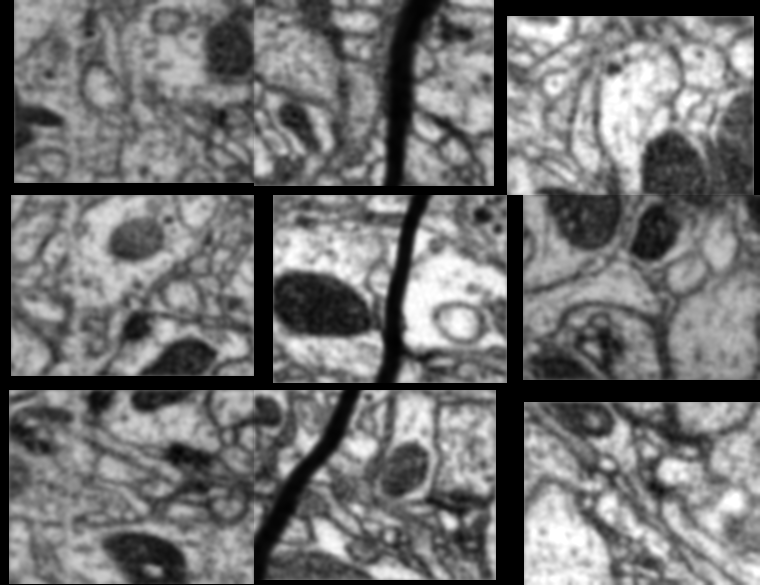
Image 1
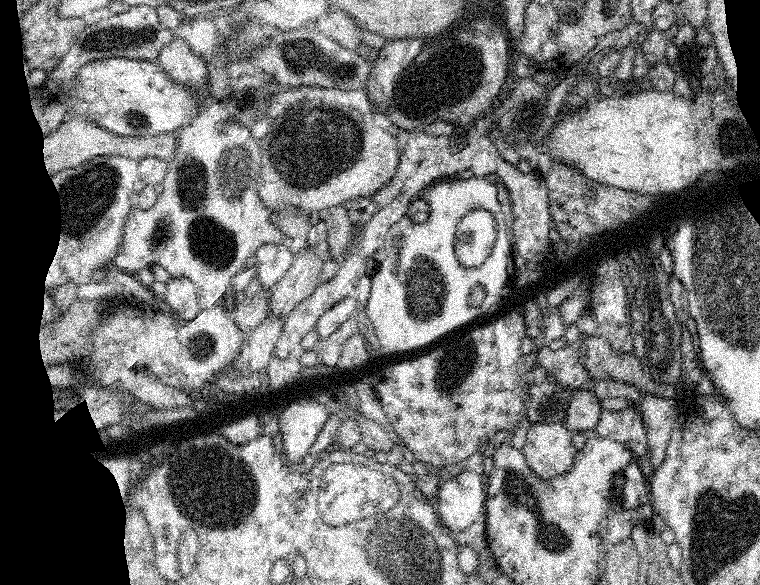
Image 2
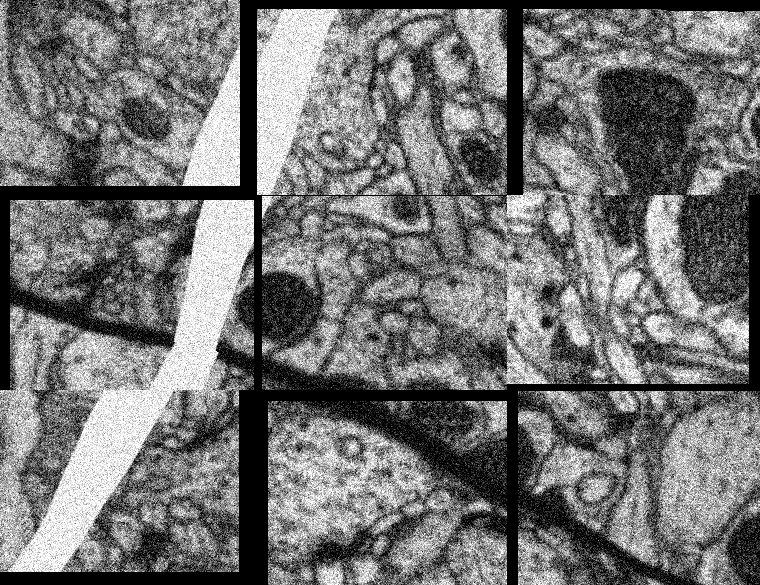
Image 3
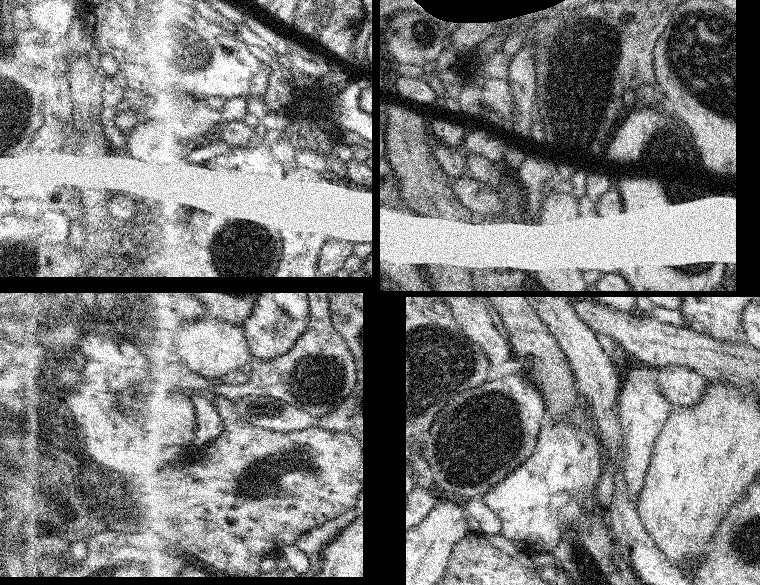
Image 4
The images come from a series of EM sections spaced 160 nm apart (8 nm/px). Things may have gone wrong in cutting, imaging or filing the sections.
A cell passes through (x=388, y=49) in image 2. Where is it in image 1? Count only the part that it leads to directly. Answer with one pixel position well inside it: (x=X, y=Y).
(x=532, y=316)

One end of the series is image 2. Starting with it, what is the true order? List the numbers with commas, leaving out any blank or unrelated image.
2, 1, 3, 4

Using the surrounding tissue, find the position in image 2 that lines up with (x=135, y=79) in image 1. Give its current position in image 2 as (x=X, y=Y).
(x=251, y=580)

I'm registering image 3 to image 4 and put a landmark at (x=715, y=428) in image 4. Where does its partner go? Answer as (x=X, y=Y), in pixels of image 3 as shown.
(x=717, y=455)

